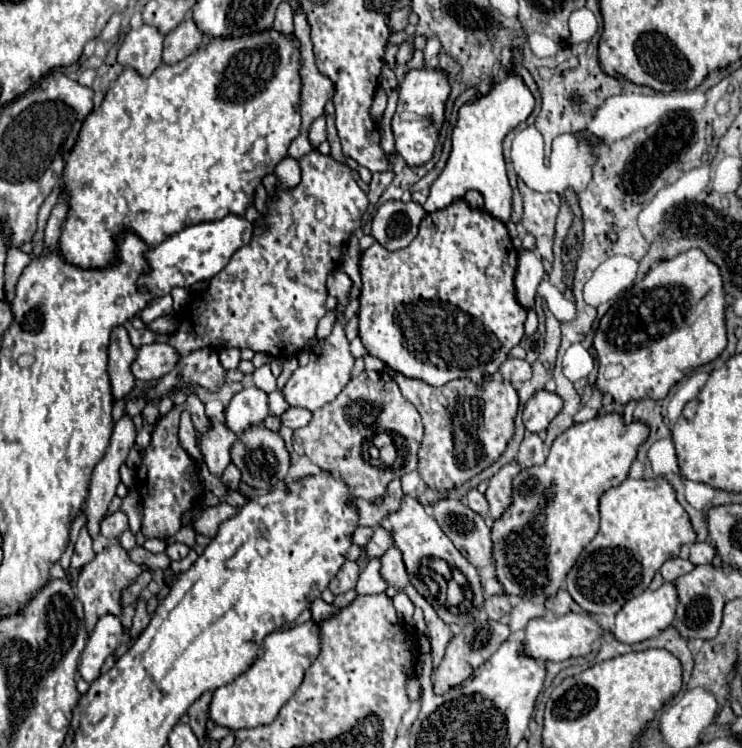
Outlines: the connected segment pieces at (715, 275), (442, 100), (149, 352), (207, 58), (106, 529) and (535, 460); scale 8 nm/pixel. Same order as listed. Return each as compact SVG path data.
M692 248L652 266L644 280L622 292L620 304L616 298L612 308L604 314L594 338L594 348L600 362L596 386L604 394L612 394L620 404L640 398L666 398L674 384L678 384L696 368L716 360L724 352L726 344L726 292L720 268L700 248Z
M412 68L400 82L398 108L392 118L396 152L408 166L422 166L432 160L434 148L444 124L446 100L450 96L448 74L438 68Z
M148 344L138 350L138 356L132 364L132 374L140 382L162 378L174 370L178 360L180 356L170 344Z
M262 30L248 36L220 36L212 38L208 46L198 48L188 58L176 62L176 64L160 64L148 78L140 76L134 68L124 68L124 72L118 76L114 86L108 90L106 100L100 108L96 108L88 118L84 120L84 126L80 130L80 138L68 156L66 168L64 168L64 194L70 198L70 212L68 220L64 224L64 232L60 236L58 248L60 254L64 254L66 262L72 262L80 268L100 268L114 262L114 240L120 232L128 230L138 234L148 246L158 246L172 234L184 230L186 226L194 226L200 222L214 222L220 218L226 218L228 214L246 216L246 208L254 204L254 192L262 184L262 178L272 174L276 164L282 162L288 156L288 148L292 140L300 134L302 118L300 118L300 92L302 92L302 76L300 76L300 44L296 38L290 38L278 30Z
M114 512L114 514L110 514L110 516L106 516L106 518L102 520L100 532L102 532L102 536L106 536L106 538L118 538L126 528L128 528L126 516L124 516L122 512Z
M528 434L524 442L520 444L516 462L522 468L532 468L532 466L542 466L544 460L546 460L546 448L544 448L542 438L538 434Z

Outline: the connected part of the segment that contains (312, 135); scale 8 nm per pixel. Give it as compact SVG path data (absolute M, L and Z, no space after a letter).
M320 116L312 122L310 126L310 132L308 132L308 138L310 138L310 144L314 148L318 148L322 142L326 142L326 118Z

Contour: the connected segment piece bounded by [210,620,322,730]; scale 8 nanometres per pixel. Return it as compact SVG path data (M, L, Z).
M314 620L288 630L276 630L268 634L268 638L264 640L264 654L232 684L220 686L214 692L210 702L210 718L218 726L226 726L230 730L272 724L278 712L284 708L284 704L298 690L304 672L320 654L320 646L322 646L320 624L316 624Z

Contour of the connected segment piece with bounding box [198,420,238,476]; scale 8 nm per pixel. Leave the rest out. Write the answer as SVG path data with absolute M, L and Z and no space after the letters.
M220 420L212 422L212 430L208 434L198 436L200 450L212 474L220 476L226 470L226 466L232 462L230 450L236 442L238 442L238 436Z

